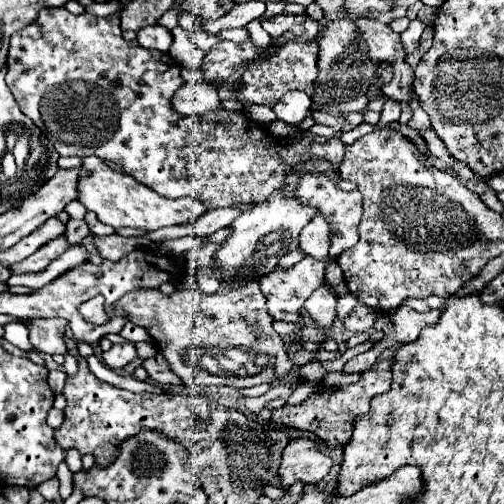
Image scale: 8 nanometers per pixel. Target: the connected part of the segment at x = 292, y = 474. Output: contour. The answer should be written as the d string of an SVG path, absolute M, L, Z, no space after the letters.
M298 437L290 439L290 443L286 445L278 475L284 487L290 487L294 481L318 483L328 475L330 467L330 455L326 455L314 439Z

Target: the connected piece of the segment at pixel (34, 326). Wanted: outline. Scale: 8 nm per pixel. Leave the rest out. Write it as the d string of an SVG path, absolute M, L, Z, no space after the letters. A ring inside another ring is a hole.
M32 319L30 321L30 343L36 351L42 353L66 353L64 343L64 331L66 331L66 319Z

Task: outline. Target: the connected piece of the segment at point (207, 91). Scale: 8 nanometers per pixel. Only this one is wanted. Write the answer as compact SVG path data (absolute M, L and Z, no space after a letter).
M202 81L202 83L186 83L184 87L180 87L172 97L172 107L184 117L188 115L202 117L208 111L220 111L222 103L218 91L206 81Z

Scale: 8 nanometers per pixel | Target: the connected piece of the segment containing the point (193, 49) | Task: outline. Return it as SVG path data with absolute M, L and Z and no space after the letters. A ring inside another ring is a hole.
M174 27L172 29L172 37L174 37L174 43L172 43L168 53L174 57L174 61L180 63L186 69L200 71L202 69L204 51L198 49L198 45L194 43L192 35L186 29L182 29L182 27Z

